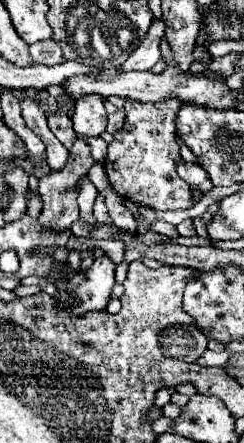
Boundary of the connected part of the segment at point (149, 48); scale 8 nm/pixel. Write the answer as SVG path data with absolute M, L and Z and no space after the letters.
M163 19L155 21L147 33L147 37L141 41L141 45L129 55L129 59L121 65L119 73L123 71L149 71L159 59L159 41L165 35L165 23Z

